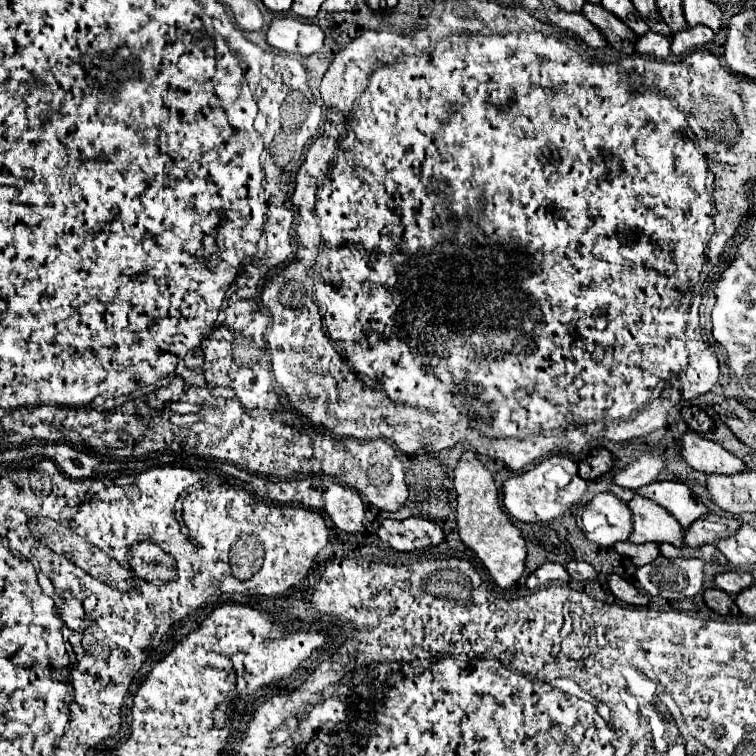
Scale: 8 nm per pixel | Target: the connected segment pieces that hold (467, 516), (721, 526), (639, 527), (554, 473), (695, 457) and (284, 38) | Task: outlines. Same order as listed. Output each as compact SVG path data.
M464 450L458 460L458 466L454 468L454 490L458 494L456 522L462 542L478 554L478 558L482 560L482 564L500 588L512 586L524 570L526 542L522 538L522 532L502 512L498 504L498 488L494 484L494 478L472 450Z
M718 514L700 516L686 530L686 544L692 548L698 548L702 544L714 544L720 538L732 536L738 530L738 526L740 526L740 520L736 518L724 518Z
M612 484L608 488L608 492L618 496L620 500L624 500L624 504L632 512L634 526L632 526L632 534L628 538L630 542L634 542L634 544L668 542L678 548L684 546L684 528L662 506L652 504L650 500L638 496L636 492L632 492L628 488L620 488L616 484Z
M558 454L538 462L528 472L508 478L502 486L504 490L502 502L506 512L520 522L548 522L558 518L562 512L566 512L572 504L580 502L586 488L588 488L588 482L578 476L576 462Z
M686 432L680 440L680 456L682 460L704 474L734 474L746 470L744 462L724 450L720 444L702 438L696 432Z
M274 18L268 26L266 42L282 52L296 52L308 56L322 48L324 32L316 24L292 18Z

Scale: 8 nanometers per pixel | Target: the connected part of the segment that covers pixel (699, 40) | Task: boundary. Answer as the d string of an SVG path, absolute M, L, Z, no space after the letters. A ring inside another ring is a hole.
M694 26L694 28L686 28L686 30L678 32L678 34L674 34L670 46L672 46L672 52L676 56L680 56L680 54L684 54L684 52L696 48L696 46L702 46L702 44L710 42L712 36L714 36L714 32L710 28L702 30L698 26Z

